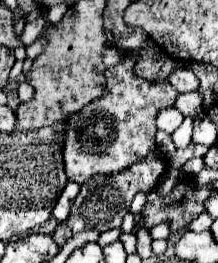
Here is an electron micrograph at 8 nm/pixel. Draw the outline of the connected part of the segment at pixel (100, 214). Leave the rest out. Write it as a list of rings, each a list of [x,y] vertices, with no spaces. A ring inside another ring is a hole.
[[[154,149],[150,155],[146,155],[146,159],[138,161],[138,163],[134,163],[114,175],[96,175],[94,179],[88,179],[82,185],[80,195],[74,201],[70,217],[52,235],[54,241],[58,243],[58,247],[62,247],[72,235],[76,235],[84,229],[96,229],[100,233],[110,231],[110,229],[120,229],[122,219],[128,213],[134,195],[136,193],[150,193],[158,185],[158,181],[166,173],[166,169],[168,169],[166,157],[158,149]]]

